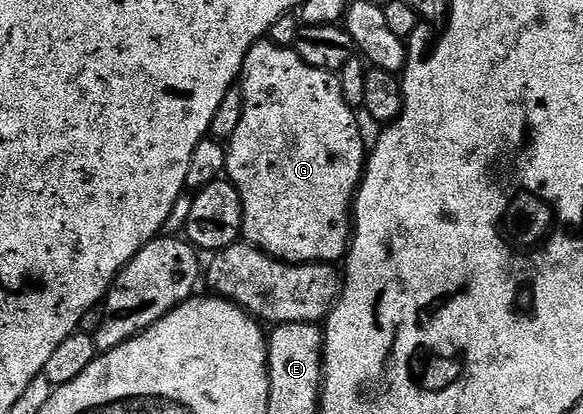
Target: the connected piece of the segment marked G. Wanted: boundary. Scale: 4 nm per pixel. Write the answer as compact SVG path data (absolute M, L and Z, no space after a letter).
M269 40L255 42L242 65L240 75L240 89L244 96L244 116L240 116L240 124L236 132L230 137L226 146L226 173L225 177L240 192L240 200L244 208L244 220L242 221L242 238L251 242L258 250L265 254L271 254L282 262L328 262L338 264L345 259L352 241L352 211L354 208L354 196L358 193L358 185L362 183L362 175L366 169L368 151L360 138L357 128L357 116L355 107L344 100L342 91L342 79L337 73L320 68L312 68L312 64L304 64L302 57L291 47L277 46Z

